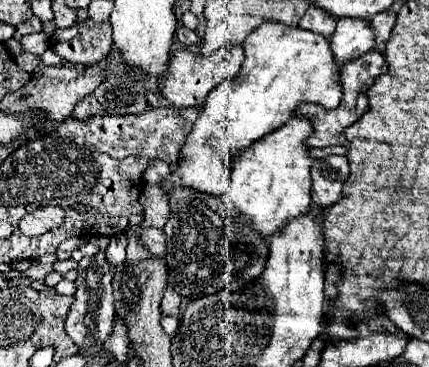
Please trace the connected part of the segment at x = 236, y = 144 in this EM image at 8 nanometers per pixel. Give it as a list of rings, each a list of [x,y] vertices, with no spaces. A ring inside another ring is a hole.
[[[263,23],[259,29],[255,29],[255,33],[251,33],[243,41],[243,51],[245,51],[245,59],[243,59],[241,71],[235,77],[219,83],[207,95],[203,111],[197,117],[193,131],[187,135],[187,141],[181,149],[183,157],[177,161],[171,175],[163,181],[163,187],[161,187],[163,193],[171,195],[177,187],[187,187],[191,191],[221,197],[227,193],[227,185],[231,183],[231,169],[233,169],[231,163],[237,161],[235,157],[239,157],[239,153],[247,149],[251,143],[283,127],[293,117],[293,113],[299,109],[301,103],[317,103],[323,109],[339,107],[343,91],[339,89],[339,67],[335,65],[335,59],[331,57],[329,39],[315,37],[315,33],[307,33],[305,29],[299,29],[299,27],[291,29],[285,25]]]

